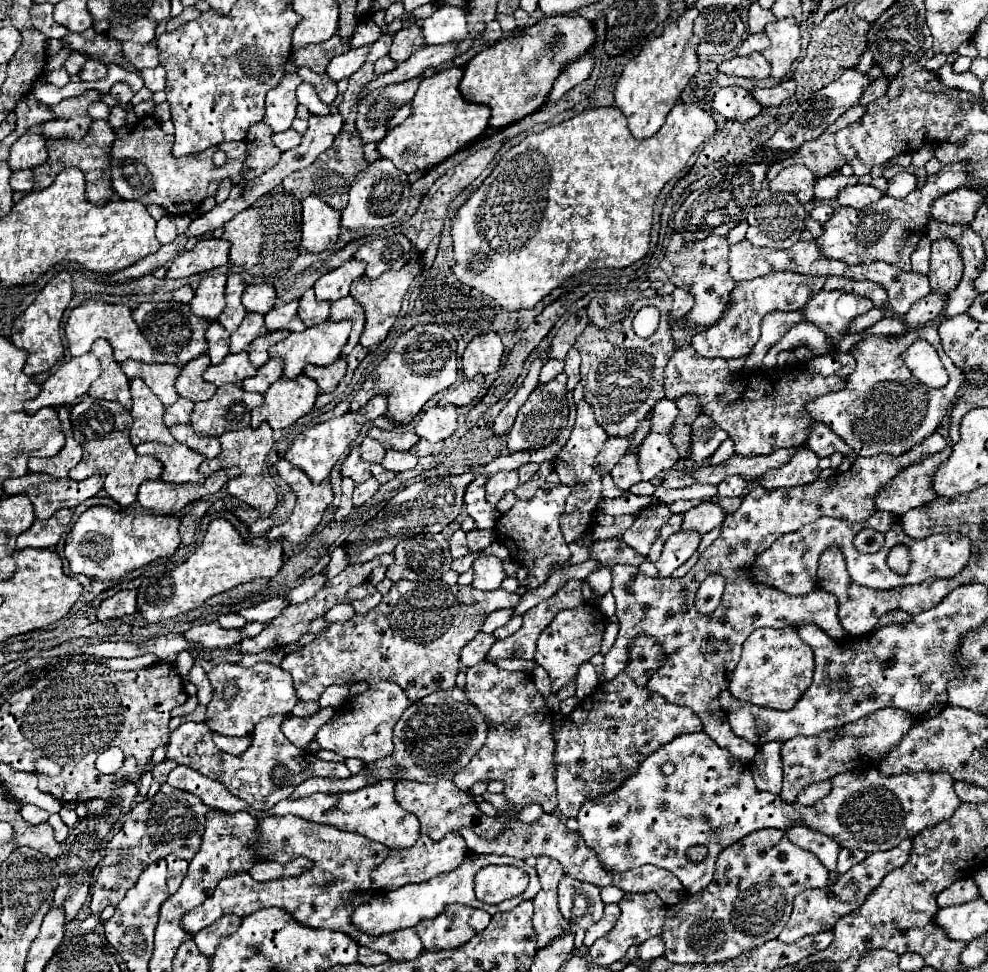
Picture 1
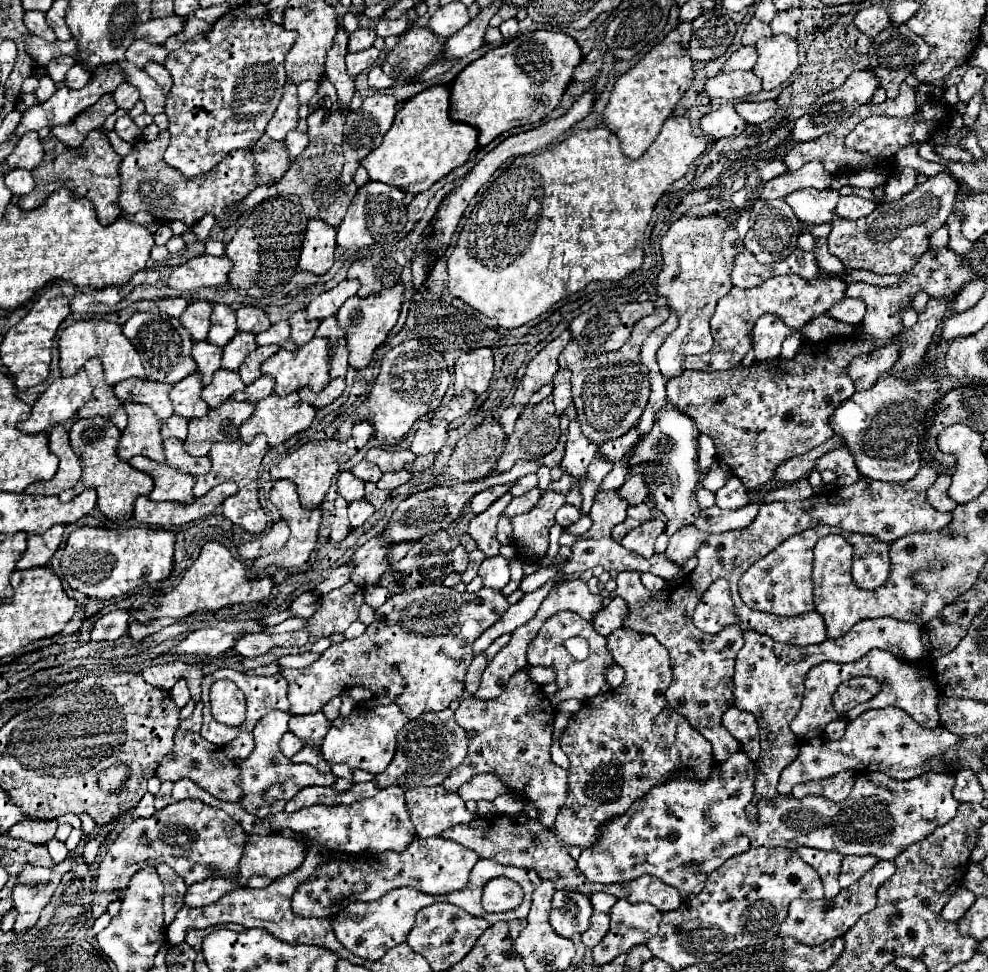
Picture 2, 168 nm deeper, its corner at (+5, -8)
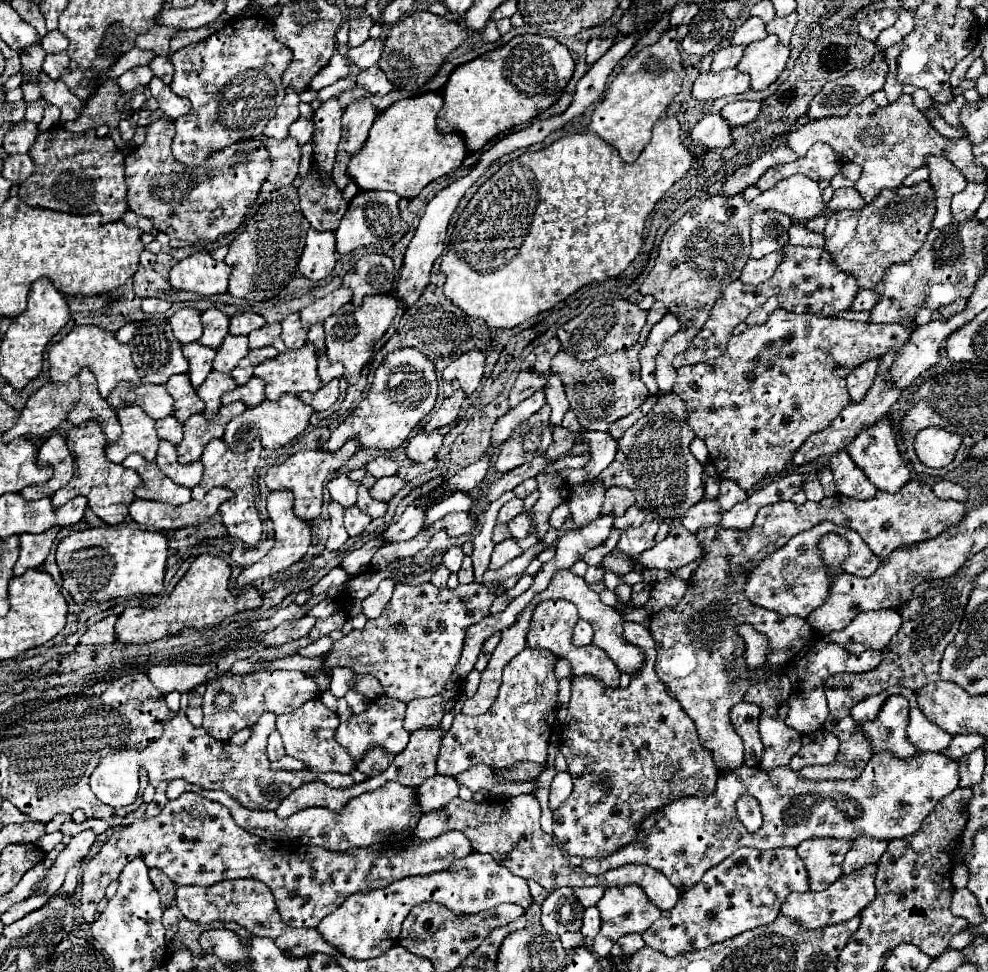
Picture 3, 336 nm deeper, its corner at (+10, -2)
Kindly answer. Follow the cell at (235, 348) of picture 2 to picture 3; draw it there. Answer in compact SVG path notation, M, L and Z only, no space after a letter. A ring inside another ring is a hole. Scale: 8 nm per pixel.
M226 335L222 345L216 351L216 359L214 359L214 369L222 371L222 373L230 373L238 361L242 357L246 357L250 353L248 347L248 337L236 337L236 335Z

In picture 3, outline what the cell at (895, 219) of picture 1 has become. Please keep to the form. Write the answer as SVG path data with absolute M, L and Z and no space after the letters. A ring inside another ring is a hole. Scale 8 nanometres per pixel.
M930 181L912 187L886 189L874 203L868 203L860 211L830 215L824 229L824 249L830 251L832 261L840 271L856 277L860 289L874 289L890 265L908 261L924 245L934 213L936 193Z

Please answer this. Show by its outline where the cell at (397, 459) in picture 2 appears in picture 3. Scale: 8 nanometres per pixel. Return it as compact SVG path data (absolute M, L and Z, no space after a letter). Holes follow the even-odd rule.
M378 455L374 457L366 469L374 475L374 477L386 477L386 475L394 475L398 473L398 469L402 467L402 457L388 457L388 455Z

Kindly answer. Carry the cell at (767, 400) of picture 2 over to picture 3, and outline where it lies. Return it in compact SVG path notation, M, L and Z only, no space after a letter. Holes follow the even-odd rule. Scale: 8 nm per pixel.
M776 309L768 315L768 321L762 325L752 325L746 327L742 333L734 335L728 341L728 349L724 355L712 359L712 361L704 361L704 363L696 363L696 365L688 365L688 367L680 367L678 369L678 379L674 383L674 393L680 395L680 399L684 401L686 409L688 409L688 425L692 427L692 431L696 433L696 437L700 437L702 441L706 441L708 451L710 451L710 461L714 463L714 467L718 469L718 473L722 477L728 479L736 479L738 485L748 491L752 489L754 483L758 483L760 479L768 477L768 475L776 475L782 473L786 469L786 465L790 463L790 459L794 457L796 449L816 431L826 429L838 415L840 411L850 403L848 397L848 389L846 389L846 375L860 363L872 359L872 357L882 357L888 349L900 349L908 339L912 329L900 327L900 325L870 325L870 323L856 323L856 321L846 321L846 319L838 319L838 317L820 317L820 315L804 315L804 313L788 313L784 309Z

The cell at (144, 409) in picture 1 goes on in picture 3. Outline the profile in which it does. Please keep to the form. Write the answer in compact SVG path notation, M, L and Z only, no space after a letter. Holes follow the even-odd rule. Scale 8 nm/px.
M138 405L116 409L116 415L122 425L122 435L118 441L106 445L106 457L114 463L122 463L130 453L140 453L144 459L154 461L160 443L154 429L156 421Z

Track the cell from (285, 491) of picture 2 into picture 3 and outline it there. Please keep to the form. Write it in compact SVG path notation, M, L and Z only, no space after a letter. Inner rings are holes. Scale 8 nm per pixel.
M278 489L278 491L270 491L268 495L268 515L274 523L274 535L276 535L276 543L274 547L268 551L266 557L262 557L258 563L250 565L250 567L244 567L242 573L238 575L236 579L236 587L244 587L244 585L250 585L254 583L256 579L260 577L268 577L272 573L278 573L278 571L284 571L288 569L292 563L296 563L298 559L302 559L310 547L310 537L312 537L312 529L310 529L310 523L296 517L294 515L294 497L290 491L286 489Z

